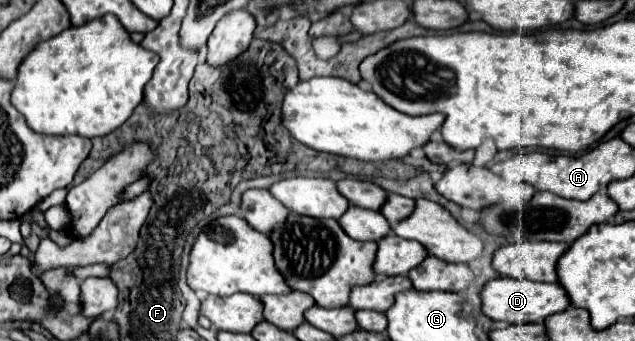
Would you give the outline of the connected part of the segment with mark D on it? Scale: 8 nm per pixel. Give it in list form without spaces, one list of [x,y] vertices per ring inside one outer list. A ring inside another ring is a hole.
[[[496,278],[488,282],[480,294],[482,310],[492,320],[506,320],[510,324],[526,324],[526,322],[544,322],[548,316],[564,312],[570,306],[570,296],[560,284],[546,282],[530,282],[518,278]]]

